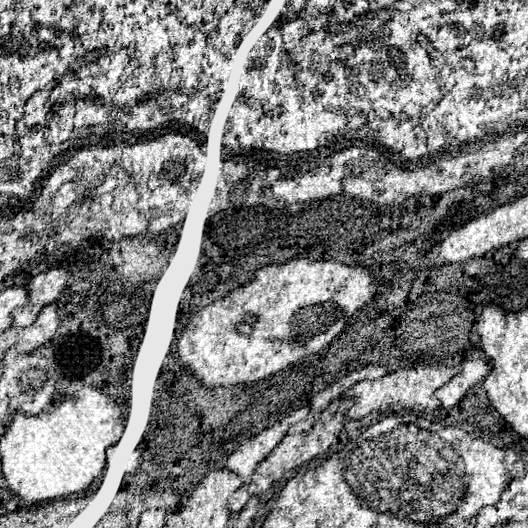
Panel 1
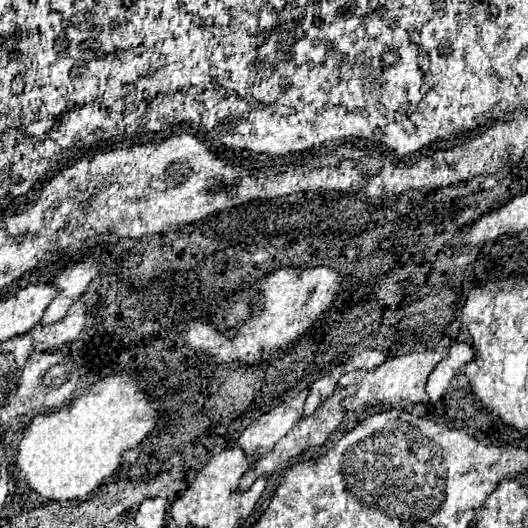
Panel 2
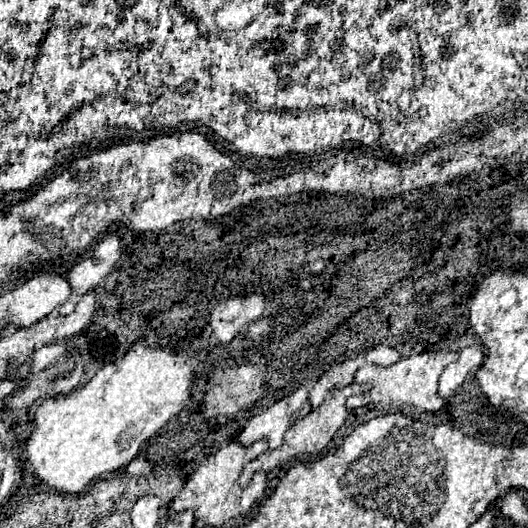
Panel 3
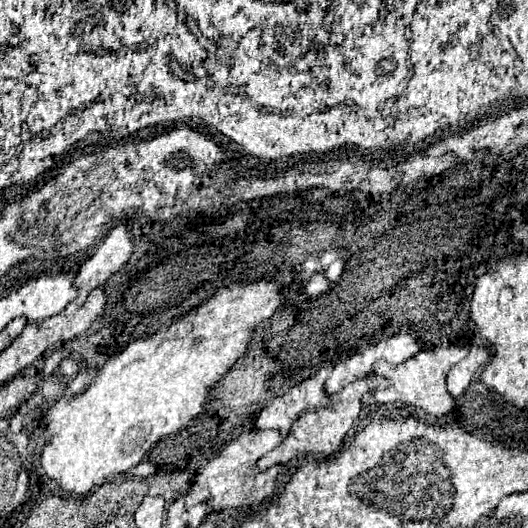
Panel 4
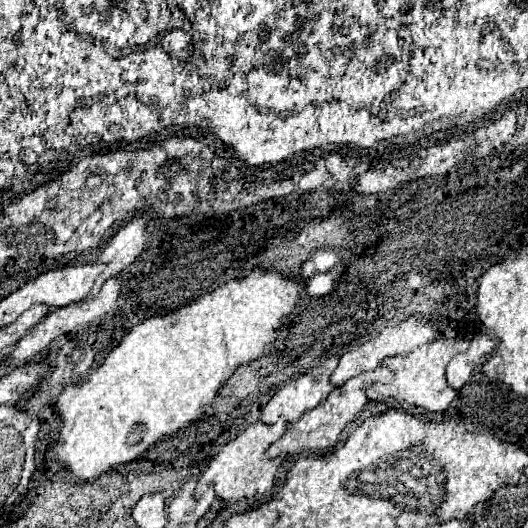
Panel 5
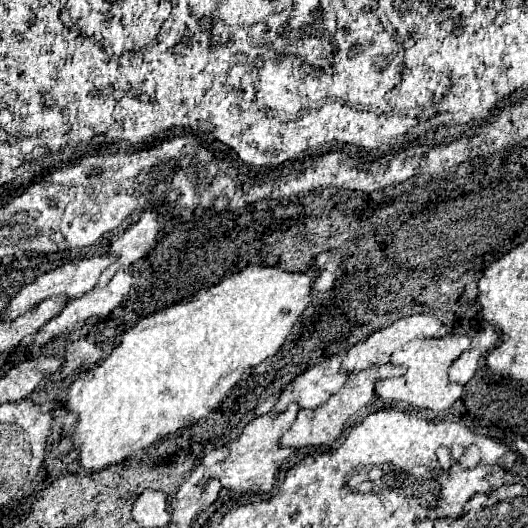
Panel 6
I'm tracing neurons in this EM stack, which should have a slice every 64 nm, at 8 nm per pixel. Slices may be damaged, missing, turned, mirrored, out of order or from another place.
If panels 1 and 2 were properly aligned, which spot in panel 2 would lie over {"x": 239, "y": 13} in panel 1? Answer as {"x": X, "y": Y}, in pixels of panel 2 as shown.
{"x": 249, "y": 16}

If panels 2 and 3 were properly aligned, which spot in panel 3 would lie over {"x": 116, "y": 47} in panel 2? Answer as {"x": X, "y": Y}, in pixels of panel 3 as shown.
{"x": 118, "y": 45}

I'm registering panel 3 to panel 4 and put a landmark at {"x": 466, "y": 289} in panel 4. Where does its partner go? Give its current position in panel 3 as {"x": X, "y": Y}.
{"x": 469, "y": 290}

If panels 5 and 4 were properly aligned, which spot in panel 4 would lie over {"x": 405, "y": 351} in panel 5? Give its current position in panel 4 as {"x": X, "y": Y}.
{"x": 407, "y": 353}

